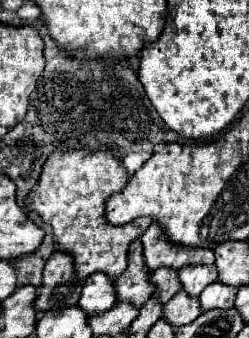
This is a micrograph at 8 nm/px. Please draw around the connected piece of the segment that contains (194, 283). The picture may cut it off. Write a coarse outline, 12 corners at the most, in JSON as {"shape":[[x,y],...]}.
{"shape":[[215,266],[179,270],[183,290],[197,298],[217,280]]}

